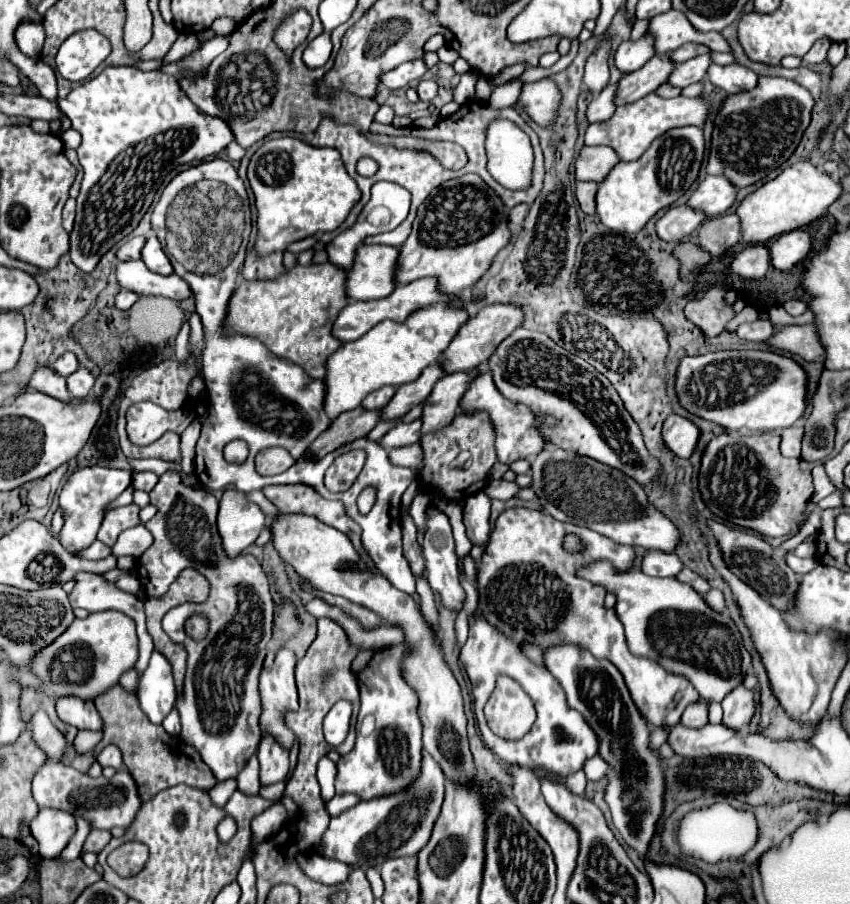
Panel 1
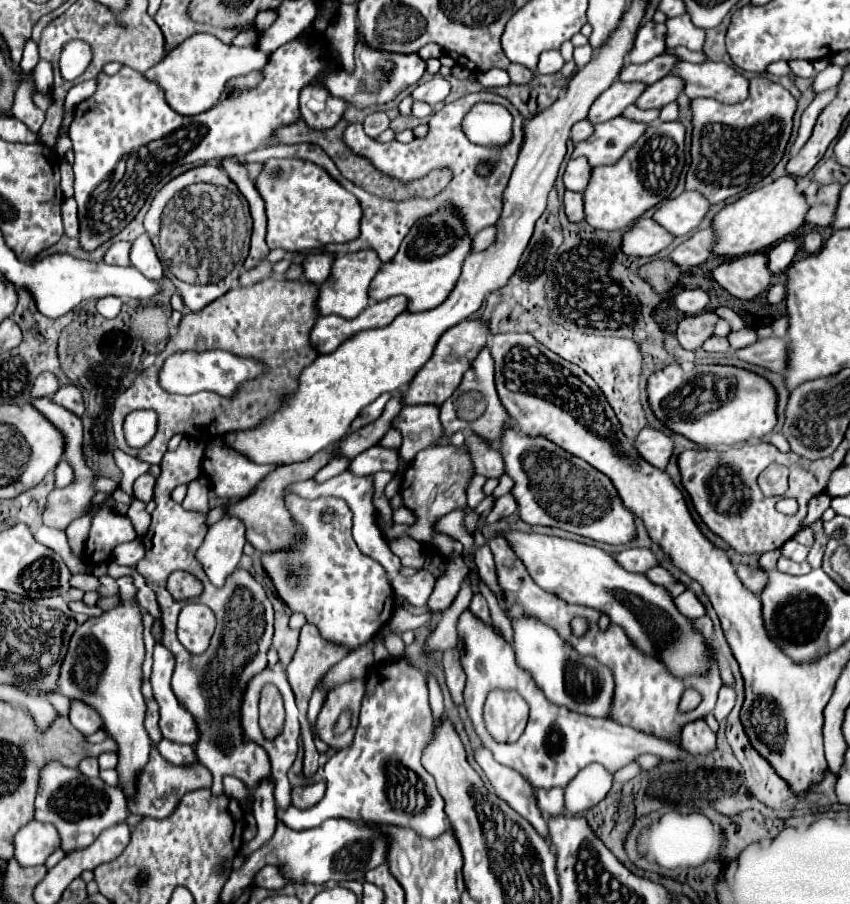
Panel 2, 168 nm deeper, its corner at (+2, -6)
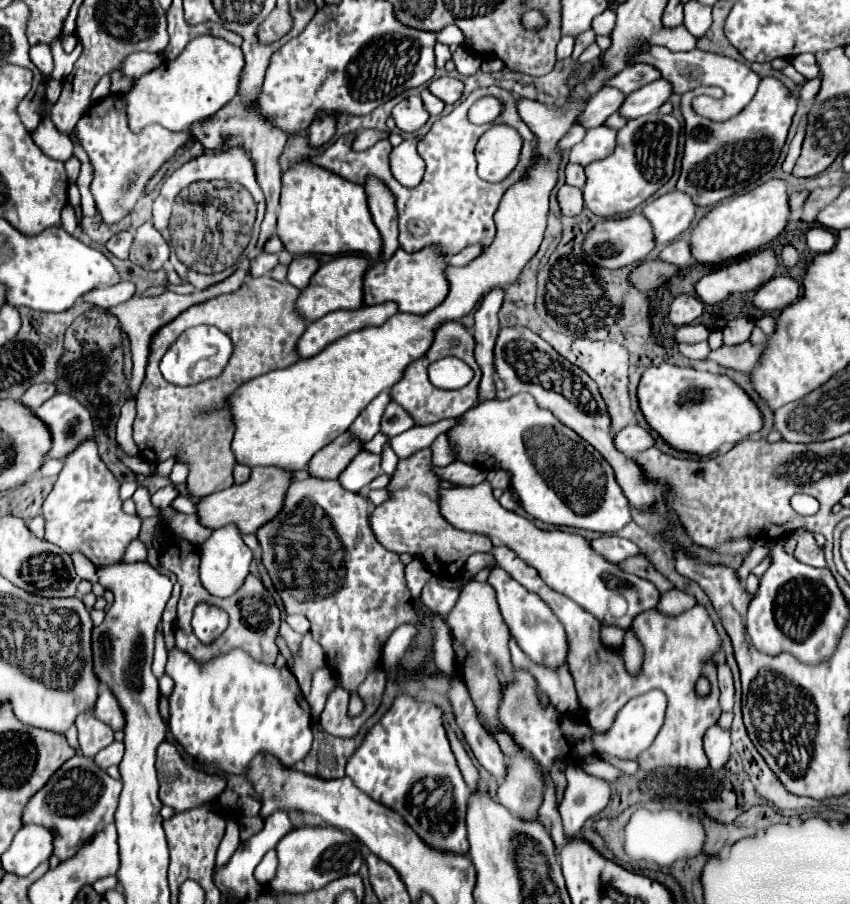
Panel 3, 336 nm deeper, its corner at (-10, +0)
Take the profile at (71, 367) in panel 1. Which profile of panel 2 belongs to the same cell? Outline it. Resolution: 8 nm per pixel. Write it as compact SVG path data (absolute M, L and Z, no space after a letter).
M40 374L32 386L32 398L40 398L40 396L54 396L56 390L60 388L58 376L56 374Z

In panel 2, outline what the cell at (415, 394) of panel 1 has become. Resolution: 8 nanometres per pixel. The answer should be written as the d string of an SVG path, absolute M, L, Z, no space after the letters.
M396 392L396 394L388 400L382 416L380 416L376 422L372 422L372 424L360 428L360 430L348 434L348 438L342 440L342 444L340 444L338 456L342 454L342 456L348 456L348 458L354 458L356 454L360 454L360 452L364 452L364 450L368 450L370 446L378 444L380 438L392 428L392 422L394 422L394 418L396 418L396 414L400 414L400 410L404 408L404 402L400 402L400 394L402 394L402 392Z

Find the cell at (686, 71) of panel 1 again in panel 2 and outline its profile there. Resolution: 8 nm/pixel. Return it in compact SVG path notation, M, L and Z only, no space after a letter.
M668 74L662 80L654 82L644 90L644 94L636 100L638 108L662 108L668 102L674 102L684 90L684 80L676 74Z

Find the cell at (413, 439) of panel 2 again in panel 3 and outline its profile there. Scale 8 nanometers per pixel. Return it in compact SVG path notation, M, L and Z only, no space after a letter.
M388 402L388 408L384 408L384 420L380 422L380 432L386 434L388 438L394 438L414 426L412 416L404 412L396 402Z

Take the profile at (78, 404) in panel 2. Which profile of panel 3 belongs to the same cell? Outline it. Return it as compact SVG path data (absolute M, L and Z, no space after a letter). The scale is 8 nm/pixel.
M52 396L34 410L34 416L44 420L52 432L52 448L46 458L66 458L76 444L94 436L90 412L72 396Z

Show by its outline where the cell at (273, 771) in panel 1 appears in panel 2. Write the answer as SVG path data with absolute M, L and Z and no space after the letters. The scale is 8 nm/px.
M264 778L264 782L260 782L256 786L256 790L252 790L252 810L254 810L254 818L258 822L258 834L254 840L243 843L242 852L248 856L250 852L258 850L262 844L266 844L274 830L276 830L276 804L274 804L274 780L272 778Z

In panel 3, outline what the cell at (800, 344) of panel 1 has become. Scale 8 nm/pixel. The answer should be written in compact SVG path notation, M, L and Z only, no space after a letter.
M742 342L736 346L722 346L718 350L712 350L706 360L712 360L726 370L748 372L756 366L760 354L762 354L762 346Z

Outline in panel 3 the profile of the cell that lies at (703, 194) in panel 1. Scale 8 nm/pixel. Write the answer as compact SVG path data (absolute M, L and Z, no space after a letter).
M668 192L664 196L654 198L652 202L646 202L642 208L642 214L652 224L654 242L666 244L680 236L680 232L688 232L690 224L694 220L696 206L692 204L692 198L684 192Z

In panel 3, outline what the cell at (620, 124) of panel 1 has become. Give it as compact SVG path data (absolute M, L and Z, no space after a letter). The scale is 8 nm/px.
M598 126L594 130L588 130L584 140L570 150L568 162L584 166L592 160L602 160L614 150L614 144L616 144L616 130Z

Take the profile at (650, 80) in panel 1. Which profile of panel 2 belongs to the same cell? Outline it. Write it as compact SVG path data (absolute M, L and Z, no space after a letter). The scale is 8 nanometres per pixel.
M616 80L608 90L604 90L592 104L588 120L592 124L600 124L620 116L636 98L644 92L644 82L620 82Z

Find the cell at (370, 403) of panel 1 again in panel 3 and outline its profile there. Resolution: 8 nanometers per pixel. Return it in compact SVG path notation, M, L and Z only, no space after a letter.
M382 392L380 396L376 396L368 408L364 408L364 412L360 412L358 420L352 422L352 428L348 430L354 438L358 438L360 442L368 442L374 438L374 434L380 432L380 418L382 418L382 412L386 408L386 404L390 402L390 396L388 392Z

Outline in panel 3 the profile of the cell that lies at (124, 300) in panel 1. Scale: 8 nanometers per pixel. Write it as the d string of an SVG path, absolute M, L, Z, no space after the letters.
M122 280L120 284L114 284L108 288L94 288L92 292L88 292L88 296L82 296L82 300L100 308L110 308L110 306L130 300L134 292L136 292L136 286L132 282Z

